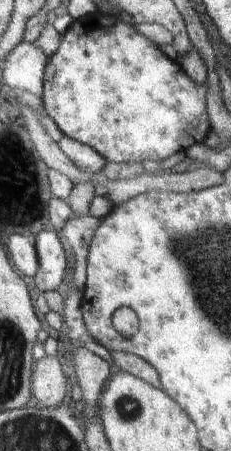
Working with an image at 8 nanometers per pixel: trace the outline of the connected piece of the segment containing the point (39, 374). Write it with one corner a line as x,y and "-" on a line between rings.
45,356
36,364
32,376
32,394
42,407
56,407
68,396
68,378
60,360
55,356

